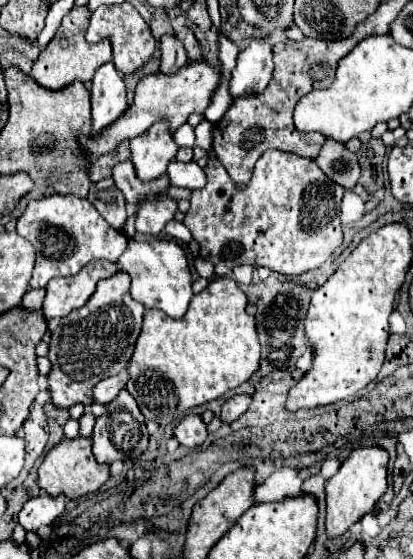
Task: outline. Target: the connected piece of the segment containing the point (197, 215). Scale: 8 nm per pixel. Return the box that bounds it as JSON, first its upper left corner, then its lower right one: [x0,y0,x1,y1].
[183,150,343,276]

